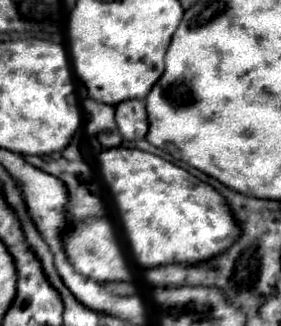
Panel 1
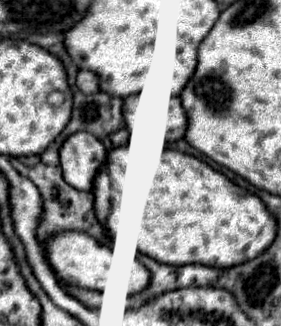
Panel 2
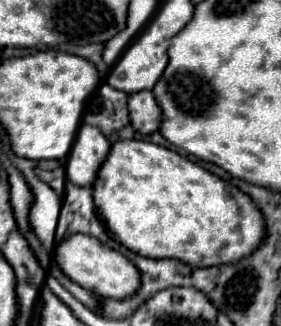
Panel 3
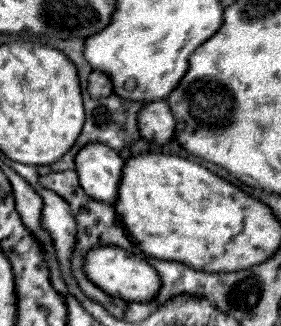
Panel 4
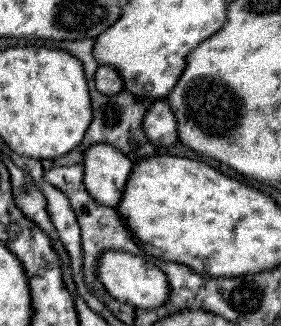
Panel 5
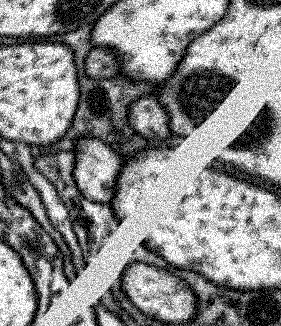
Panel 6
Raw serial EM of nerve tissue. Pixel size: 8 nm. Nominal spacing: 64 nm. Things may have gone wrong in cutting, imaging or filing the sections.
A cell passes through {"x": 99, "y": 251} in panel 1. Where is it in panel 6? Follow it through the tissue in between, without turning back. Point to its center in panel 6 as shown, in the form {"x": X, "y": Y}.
{"x": 159, "y": 294}

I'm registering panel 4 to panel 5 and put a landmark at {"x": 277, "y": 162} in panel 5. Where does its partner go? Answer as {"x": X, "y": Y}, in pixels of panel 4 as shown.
{"x": 276, "y": 164}

